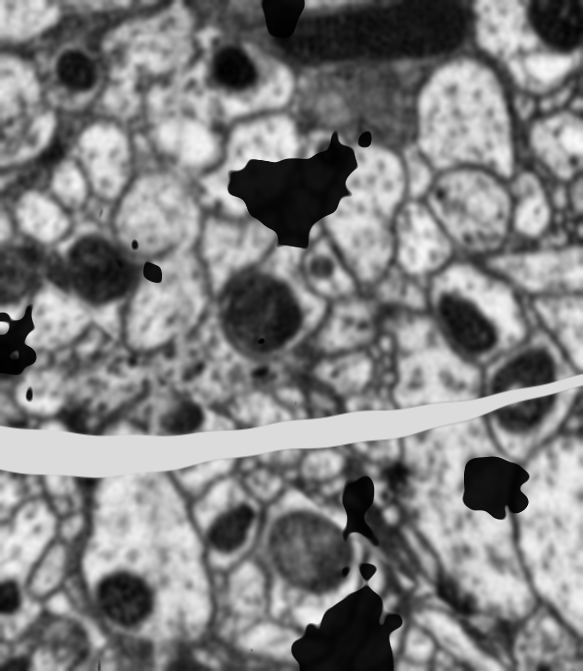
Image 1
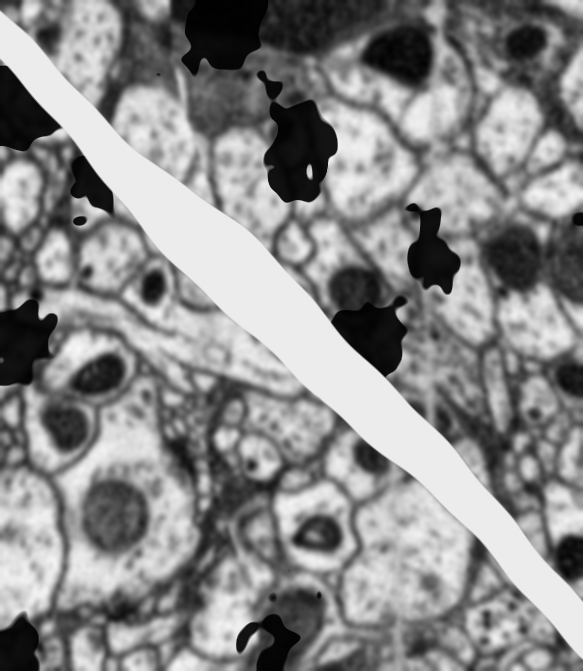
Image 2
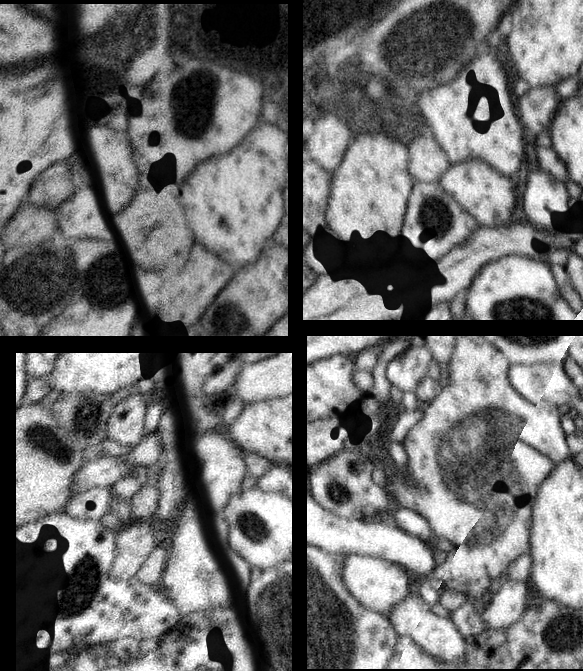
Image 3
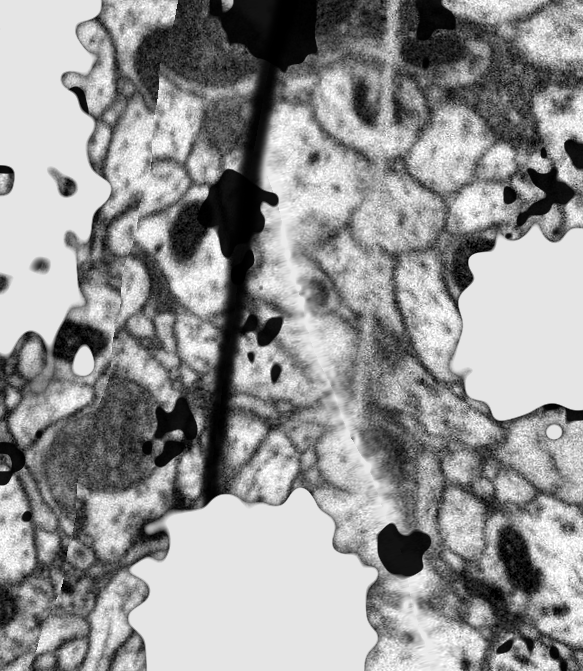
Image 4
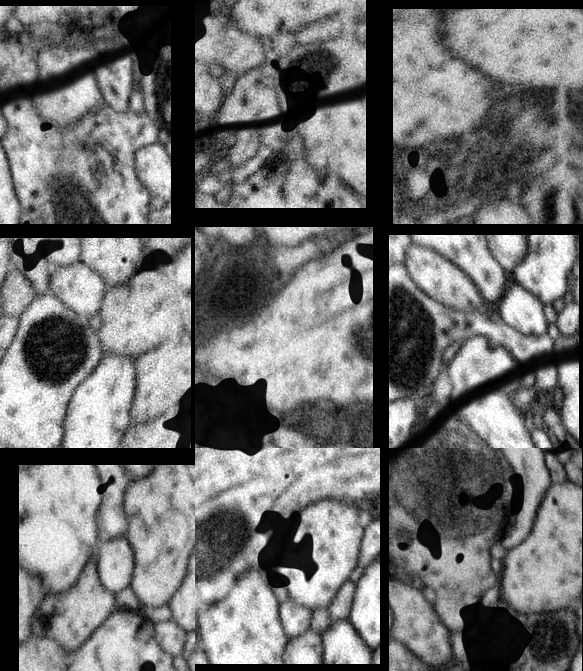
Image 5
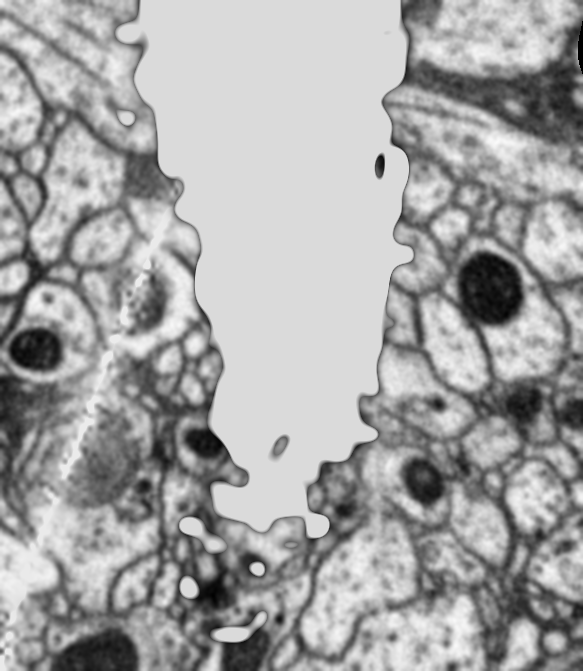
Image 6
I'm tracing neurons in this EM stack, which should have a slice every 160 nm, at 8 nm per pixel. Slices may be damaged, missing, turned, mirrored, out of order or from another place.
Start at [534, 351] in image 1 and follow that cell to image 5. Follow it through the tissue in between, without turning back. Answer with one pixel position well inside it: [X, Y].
[500, 426]

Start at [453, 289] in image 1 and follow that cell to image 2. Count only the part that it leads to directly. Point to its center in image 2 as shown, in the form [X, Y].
[94, 366]

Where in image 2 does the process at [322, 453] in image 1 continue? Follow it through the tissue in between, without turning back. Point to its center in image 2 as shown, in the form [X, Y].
[262, 461]

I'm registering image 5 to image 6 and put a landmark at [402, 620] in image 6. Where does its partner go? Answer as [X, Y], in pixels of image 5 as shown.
[314, 196]

